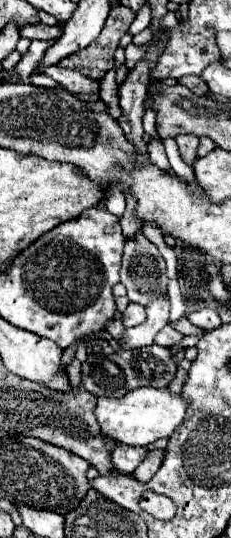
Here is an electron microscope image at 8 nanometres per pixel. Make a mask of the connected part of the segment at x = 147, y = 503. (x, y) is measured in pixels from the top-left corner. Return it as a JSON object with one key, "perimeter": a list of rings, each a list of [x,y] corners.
{"perimeter":[[[147,491],[143,494],[139,504],[145,512],[159,520],[171,520],[175,516],[175,504],[170,498]]]}

